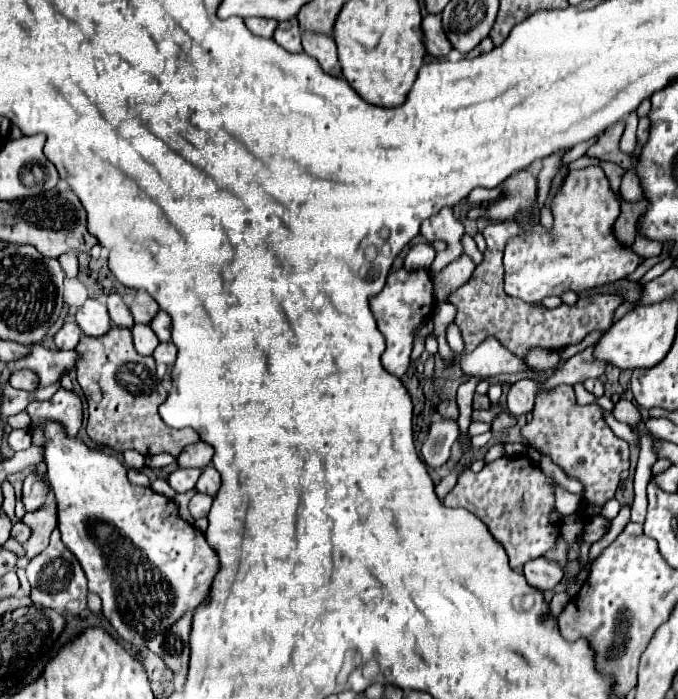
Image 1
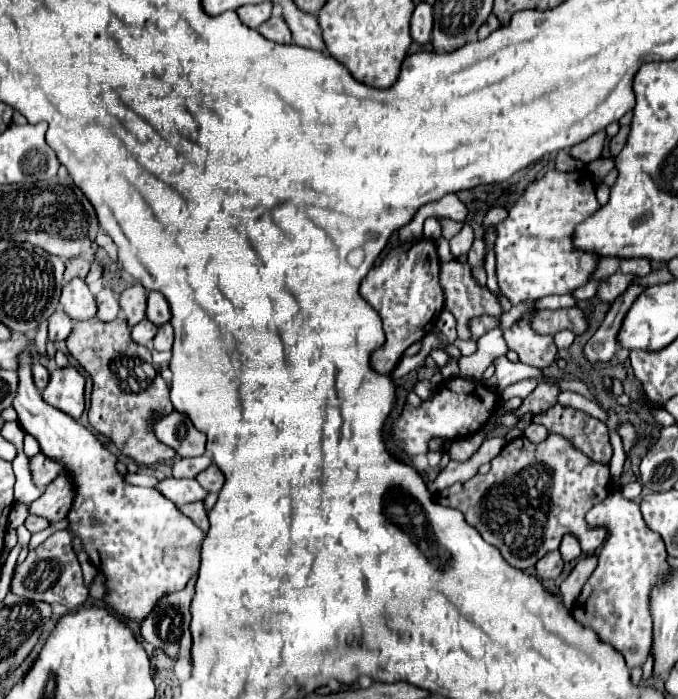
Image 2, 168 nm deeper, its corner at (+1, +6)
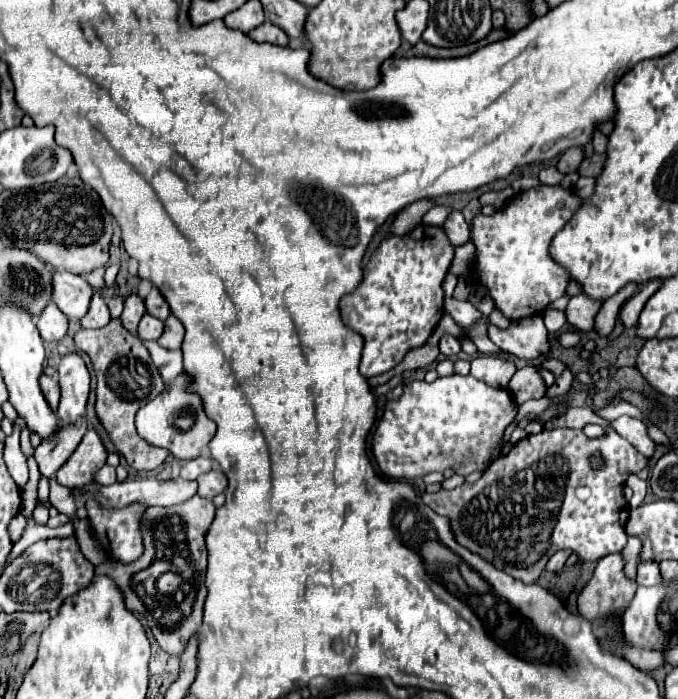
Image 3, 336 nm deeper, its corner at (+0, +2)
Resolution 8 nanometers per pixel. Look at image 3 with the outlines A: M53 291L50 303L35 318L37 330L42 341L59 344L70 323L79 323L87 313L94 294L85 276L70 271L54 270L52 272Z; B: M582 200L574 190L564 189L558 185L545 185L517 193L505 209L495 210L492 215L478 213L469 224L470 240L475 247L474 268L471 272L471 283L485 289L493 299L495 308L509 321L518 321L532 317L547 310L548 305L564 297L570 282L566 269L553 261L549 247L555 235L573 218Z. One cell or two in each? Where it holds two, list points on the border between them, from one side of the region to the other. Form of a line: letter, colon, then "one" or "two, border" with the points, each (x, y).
A: two, border (50, 302), (61, 311), (71, 322)
B: one

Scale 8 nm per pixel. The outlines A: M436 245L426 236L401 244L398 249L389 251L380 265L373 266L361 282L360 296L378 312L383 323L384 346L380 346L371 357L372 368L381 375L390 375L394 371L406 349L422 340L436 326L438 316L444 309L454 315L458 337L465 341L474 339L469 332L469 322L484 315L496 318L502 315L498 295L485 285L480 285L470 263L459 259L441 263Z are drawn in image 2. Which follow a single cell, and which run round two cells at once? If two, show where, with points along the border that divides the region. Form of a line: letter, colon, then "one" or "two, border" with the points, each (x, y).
A: two, border (441, 263), (439, 265), (438, 281), (443, 293), (444, 308)

